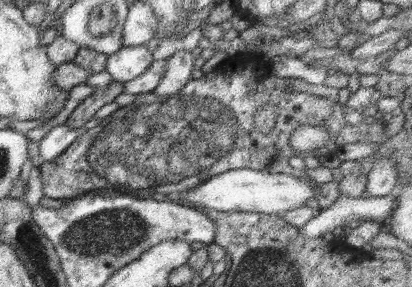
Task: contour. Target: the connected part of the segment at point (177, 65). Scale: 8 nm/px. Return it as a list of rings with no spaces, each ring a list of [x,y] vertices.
[[[188,50],[177,51],[168,57],[166,73],[153,93],[162,97],[179,94],[182,87],[191,79],[194,60],[194,54]]]

